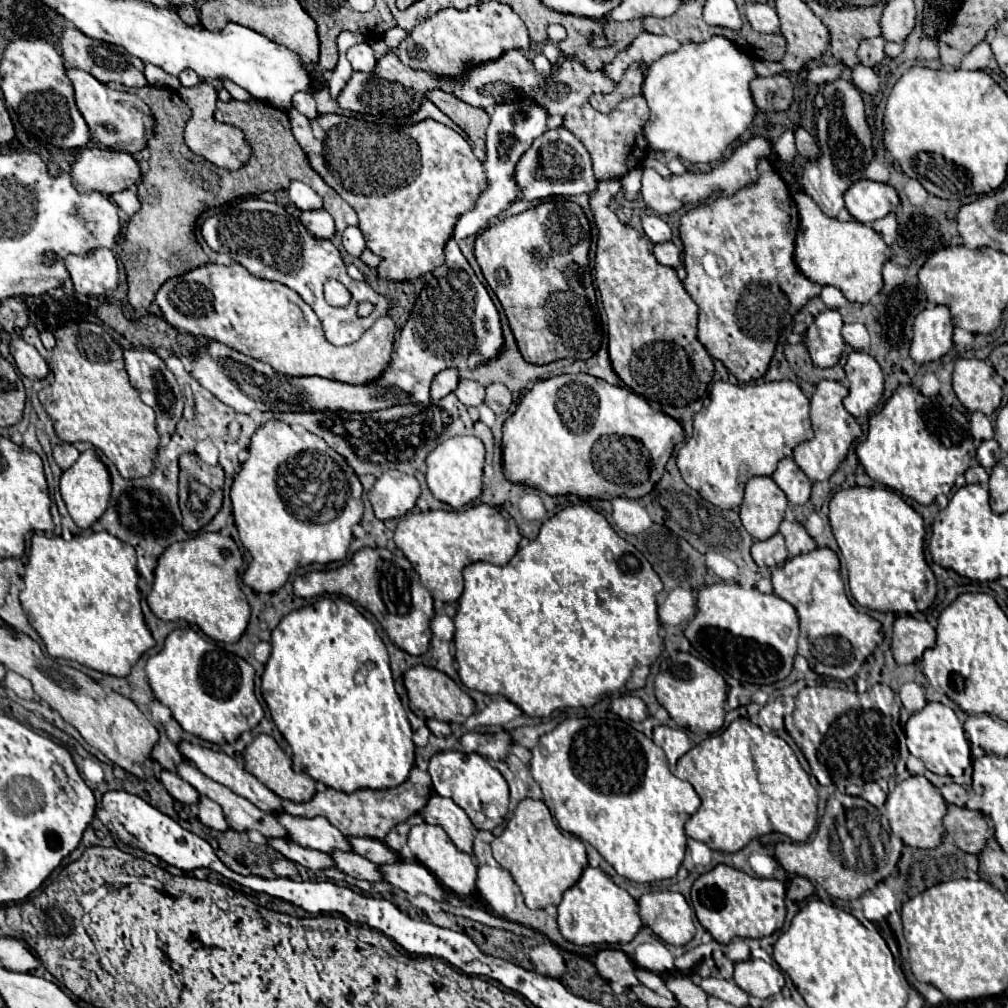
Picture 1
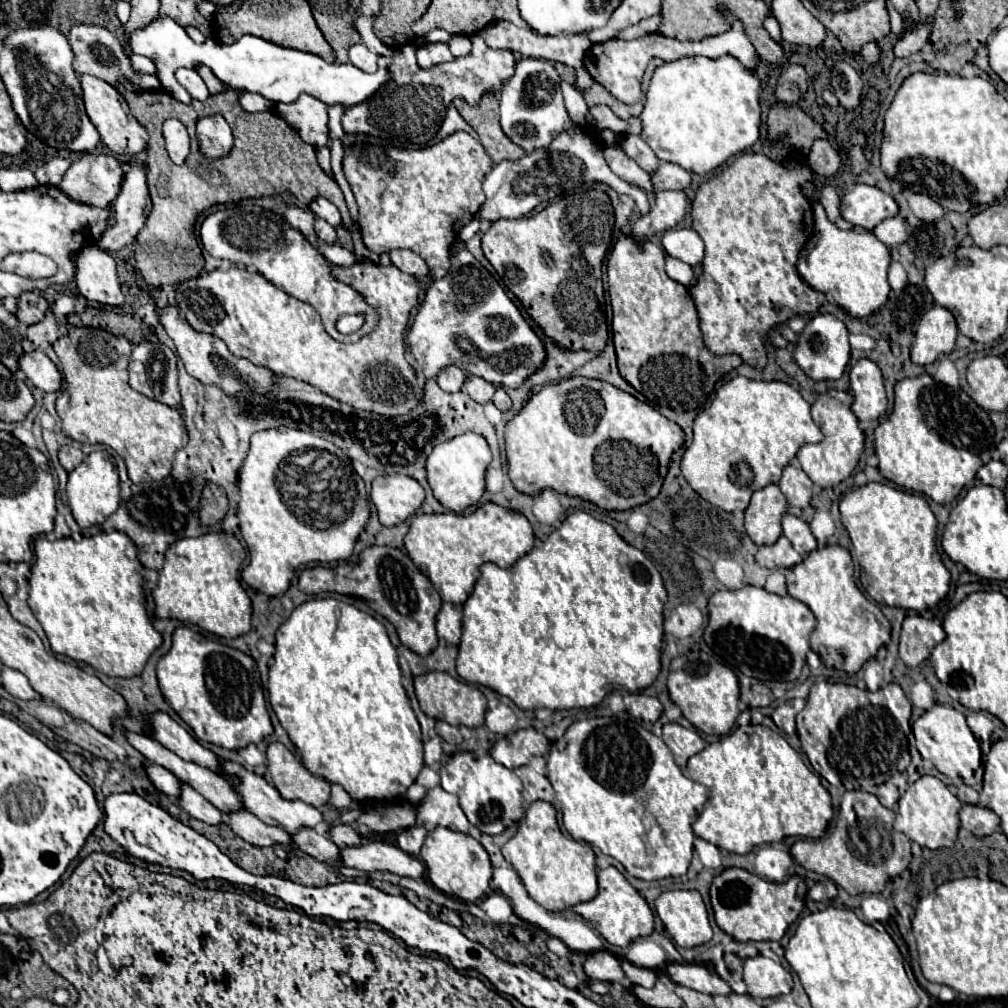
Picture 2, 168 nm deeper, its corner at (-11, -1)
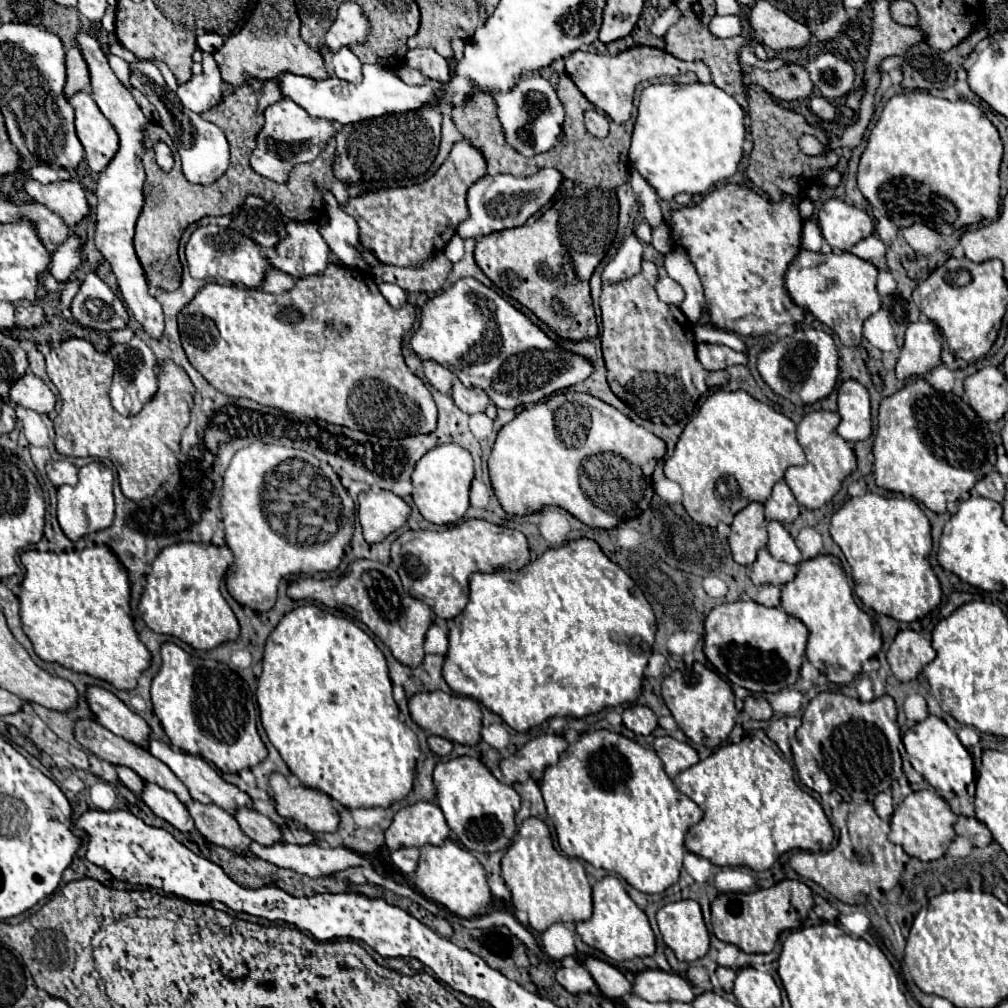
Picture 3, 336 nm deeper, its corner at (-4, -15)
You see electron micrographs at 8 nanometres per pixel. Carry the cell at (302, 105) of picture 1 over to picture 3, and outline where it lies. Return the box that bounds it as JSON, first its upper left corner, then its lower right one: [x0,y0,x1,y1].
[251,100,335,184]

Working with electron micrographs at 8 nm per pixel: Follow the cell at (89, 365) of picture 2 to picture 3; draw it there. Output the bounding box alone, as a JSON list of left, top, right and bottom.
[47,338,195,500]

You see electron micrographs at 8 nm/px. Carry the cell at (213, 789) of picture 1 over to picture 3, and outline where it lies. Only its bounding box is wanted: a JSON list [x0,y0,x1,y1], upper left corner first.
[73,718,191,804]

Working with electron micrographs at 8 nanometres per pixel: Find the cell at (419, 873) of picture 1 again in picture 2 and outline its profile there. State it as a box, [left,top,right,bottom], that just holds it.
[342,840,426,880]

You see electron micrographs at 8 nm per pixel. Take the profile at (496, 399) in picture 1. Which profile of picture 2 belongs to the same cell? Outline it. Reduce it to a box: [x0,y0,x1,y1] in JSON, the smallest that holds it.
[492,388,512,412]

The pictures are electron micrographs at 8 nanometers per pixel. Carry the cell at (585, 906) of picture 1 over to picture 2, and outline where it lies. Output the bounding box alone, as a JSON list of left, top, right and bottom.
[572,866,654,946]

